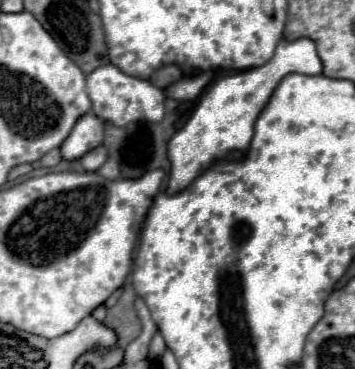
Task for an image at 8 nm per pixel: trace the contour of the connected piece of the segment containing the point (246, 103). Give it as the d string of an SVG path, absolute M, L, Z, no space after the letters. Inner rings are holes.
M282 39L276 47L274 57L268 63L248 69L248 71L226 75L218 79L208 91L204 91L190 119L168 141L170 175L168 175L166 193L174 195L182 191L184 187L188 187L190 181L194 181L200 173L204 173L214 163L214 159L222 159L228 151L246 151L254 135L254 121L258 113L270 99L280 79L288 73L304 73L304 75L322 73L322 61L316 53L314 41Z

